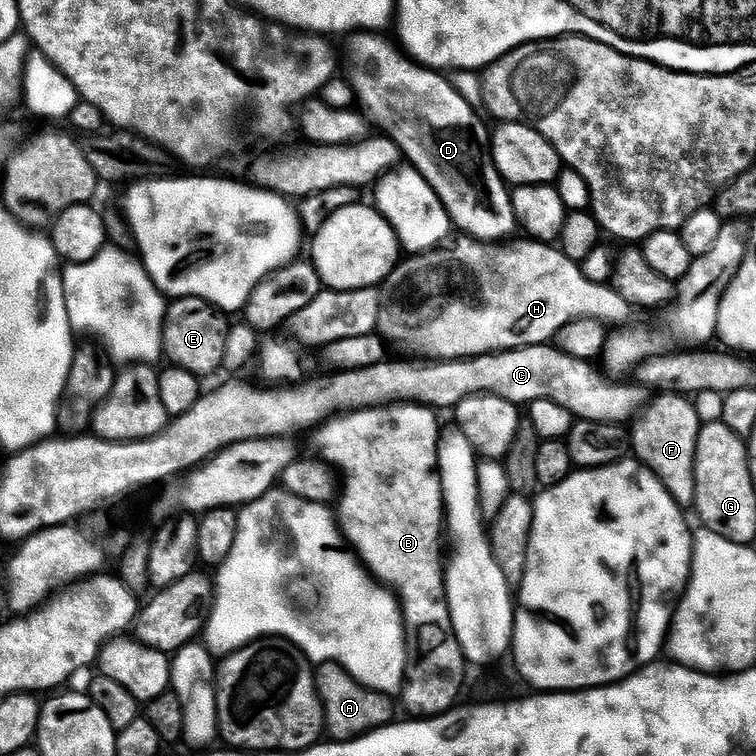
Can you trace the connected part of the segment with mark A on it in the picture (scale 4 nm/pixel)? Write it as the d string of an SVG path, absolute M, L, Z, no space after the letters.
M321 664L315 669L314 675L316 677L316 693L320 695L320 701L324 707L324 727L327 735L333 741L356 740L360 736L366 735L367 732L385 728L387 724L393 723L395 716L392 715L396 712L395 706L392 705L393 697L362 686L341 664Z

